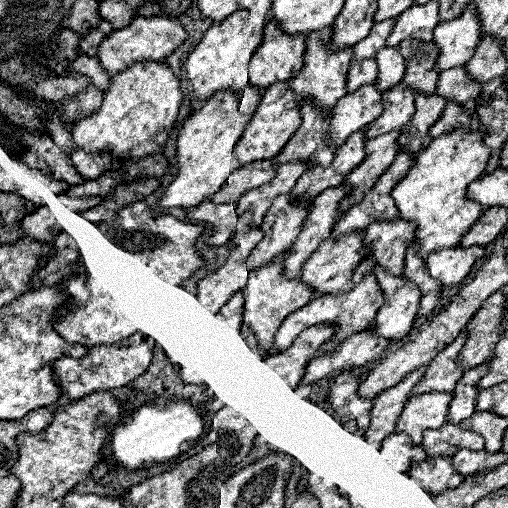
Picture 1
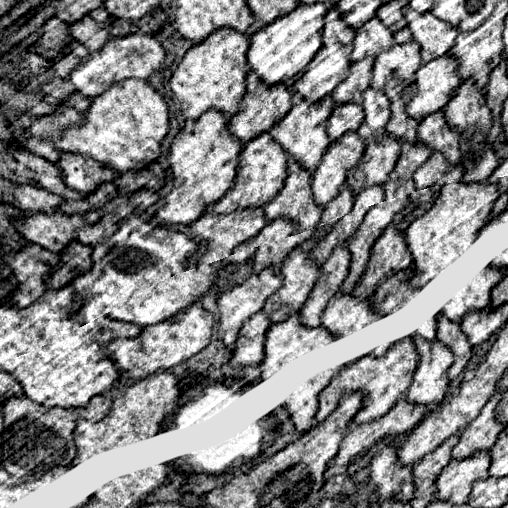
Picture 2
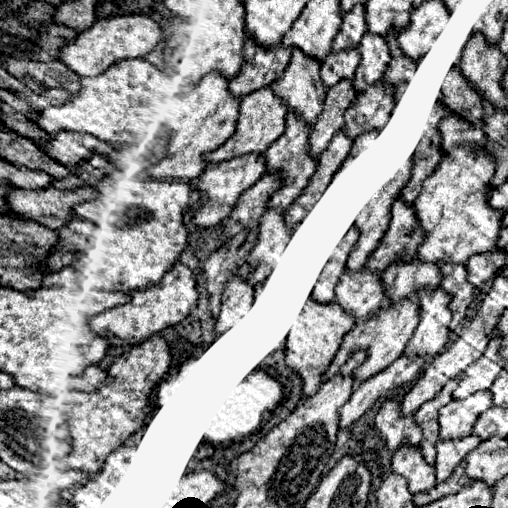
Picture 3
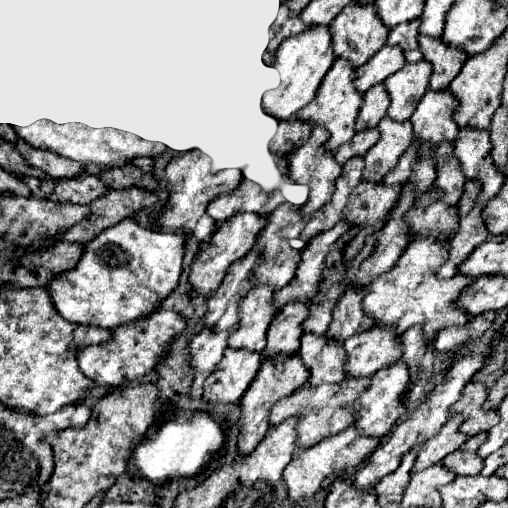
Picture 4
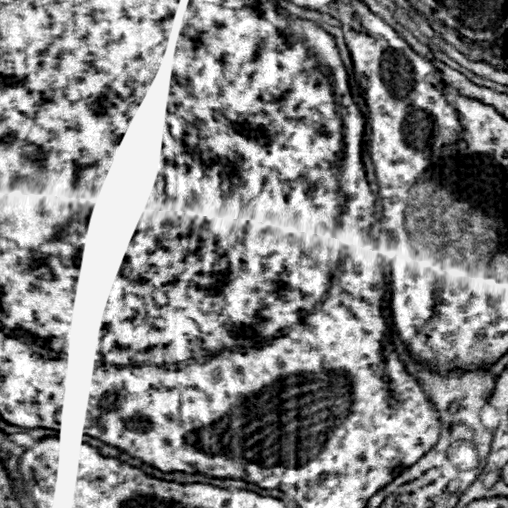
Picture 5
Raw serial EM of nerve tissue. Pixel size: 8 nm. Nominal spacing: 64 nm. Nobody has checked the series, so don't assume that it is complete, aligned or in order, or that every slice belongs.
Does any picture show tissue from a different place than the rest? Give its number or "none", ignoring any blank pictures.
5

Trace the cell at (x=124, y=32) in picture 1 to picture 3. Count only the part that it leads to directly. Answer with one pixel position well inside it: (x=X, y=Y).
(x=127, y=37)

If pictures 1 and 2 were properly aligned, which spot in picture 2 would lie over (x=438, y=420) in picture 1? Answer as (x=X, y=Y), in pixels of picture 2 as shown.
(x=487, y=471)

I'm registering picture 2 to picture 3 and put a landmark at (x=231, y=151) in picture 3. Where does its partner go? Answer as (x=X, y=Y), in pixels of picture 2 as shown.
(x=227, y=201)

